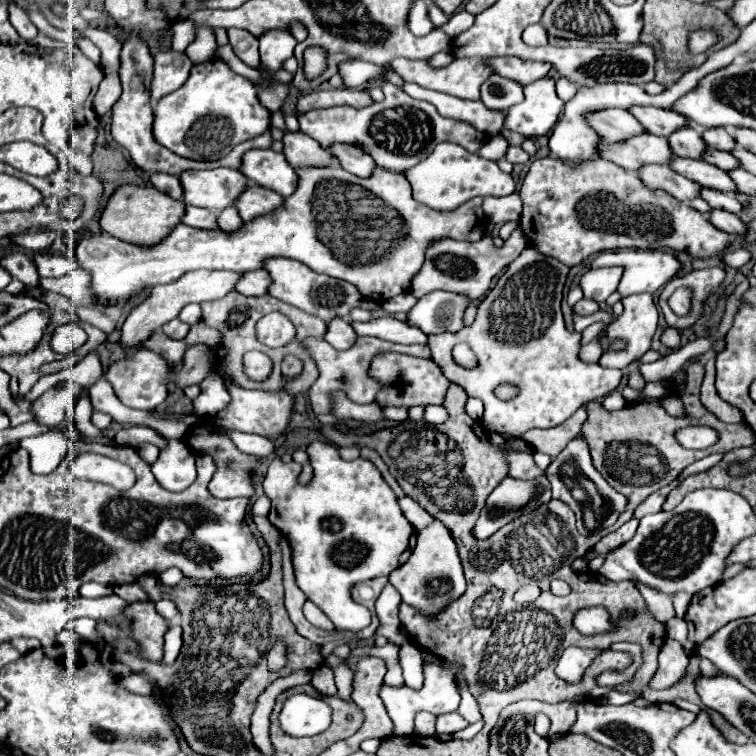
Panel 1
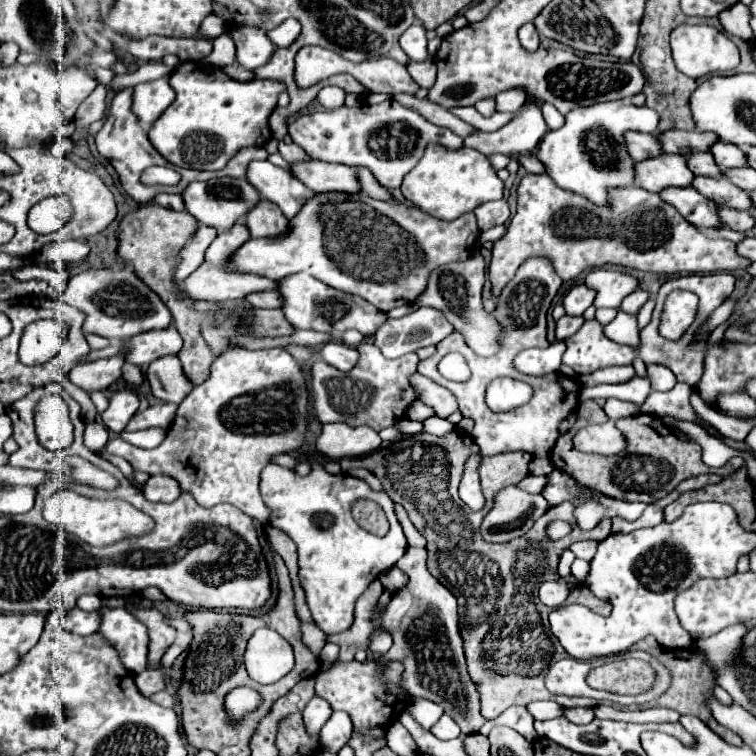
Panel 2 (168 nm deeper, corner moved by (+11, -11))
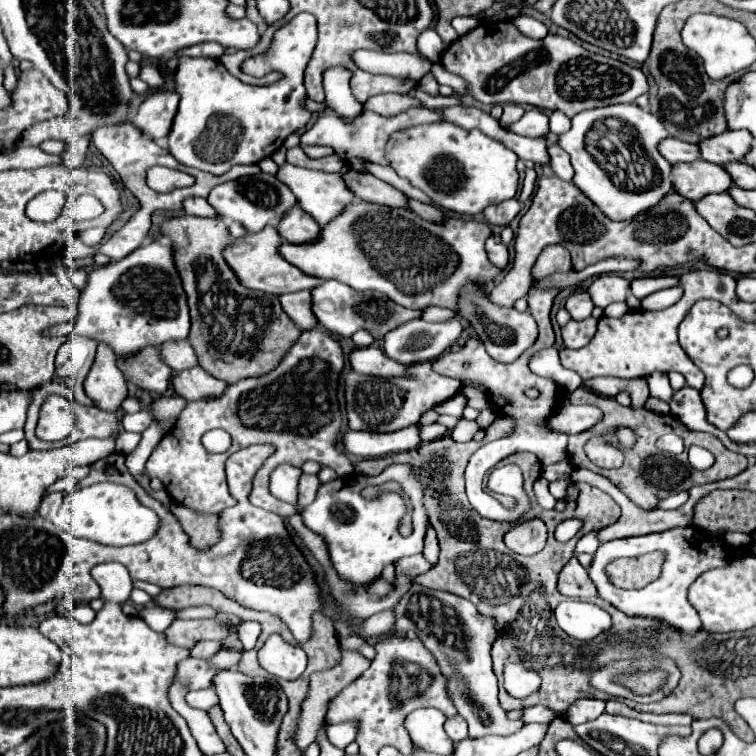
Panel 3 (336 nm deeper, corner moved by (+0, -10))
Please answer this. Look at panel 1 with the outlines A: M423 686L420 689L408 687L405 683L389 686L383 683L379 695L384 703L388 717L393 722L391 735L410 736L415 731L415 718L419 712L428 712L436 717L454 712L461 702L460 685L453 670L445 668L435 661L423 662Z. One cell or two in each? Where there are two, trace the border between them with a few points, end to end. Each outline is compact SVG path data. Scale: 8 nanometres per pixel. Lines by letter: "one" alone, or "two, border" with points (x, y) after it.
A: one

